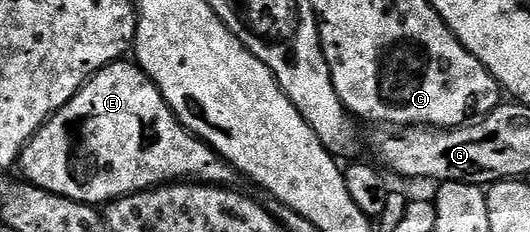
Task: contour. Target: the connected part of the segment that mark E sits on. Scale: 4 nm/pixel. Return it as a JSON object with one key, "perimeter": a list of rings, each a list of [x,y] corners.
{"perimeter":[[[128,58],[116,60],[110,66],[106,66],[102,70],[98,70],[87,80],[82,87],[74,94],[74,98],[70,98],[70,102],[66,102],[66,106],[62,106],[62,110],[58,110],[44,123],[30,138],[30,142],[22,151],[20,151],[20,159],[18,161],[18,169],[25,181],[34,186],[38,186],[47,192],[58,194],[67,200],[77,200],[83,204],[93,206],[107,206],[114,200],[121,200],[123,196],[130,196],[134,192],[145,192],[151,188],[158,188],[166,184],[174,184],[177,182],[195,182],[197,184],[210,184],[214,188],[231,189],[236,183],[241,183],[242,177],[228,161],[222,159],[220,155],[210,147],[206,141],[200,140],[190,131],[187,126],[170,110],[170,106],[166,102],[166,98],[162,98],[162,94],[158,90],[158,86],[154,86],[154,82],[144,71],[140,65]]]}

